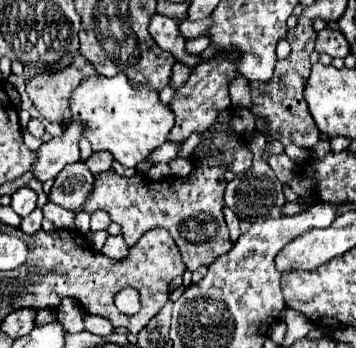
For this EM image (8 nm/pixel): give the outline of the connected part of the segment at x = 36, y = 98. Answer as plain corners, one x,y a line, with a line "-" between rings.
76,54
72,64
56,74
38,74
26,82
26,92
32,98
36,110
46,118
48,122
56,124
68,124
72,114
68,106
68,98
78,84
94,76
94,68
90,62
86,62
84,56

